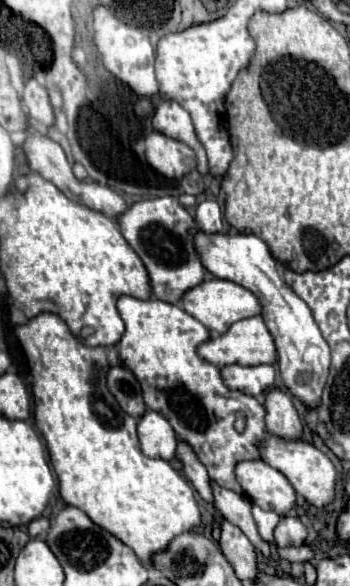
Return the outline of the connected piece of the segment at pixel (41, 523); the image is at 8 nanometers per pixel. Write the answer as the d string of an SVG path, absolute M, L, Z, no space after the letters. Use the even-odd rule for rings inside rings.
M36 518L36 520L32 520L30 524L28 524L28 534L32 536L32 538L36 538L36 536L42 536L44 532L46 532L46 528L50 528L50 520L48 518Z

